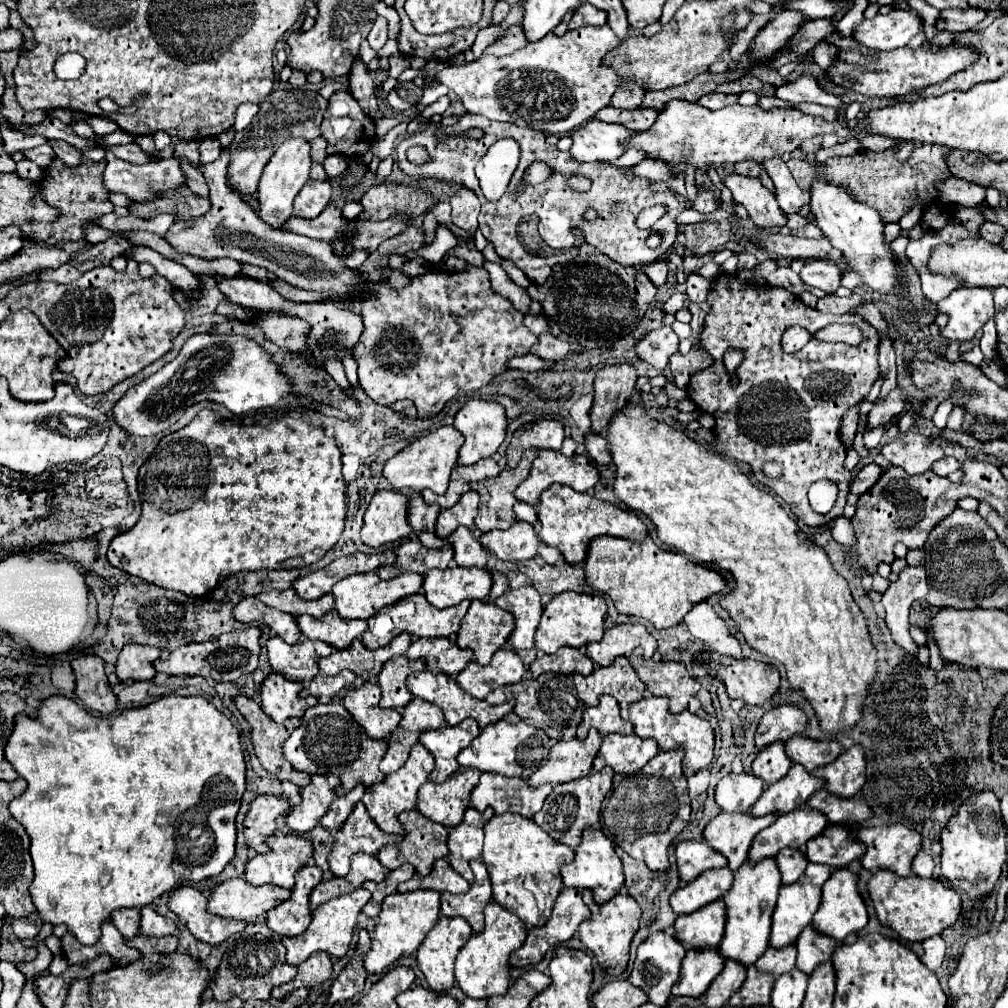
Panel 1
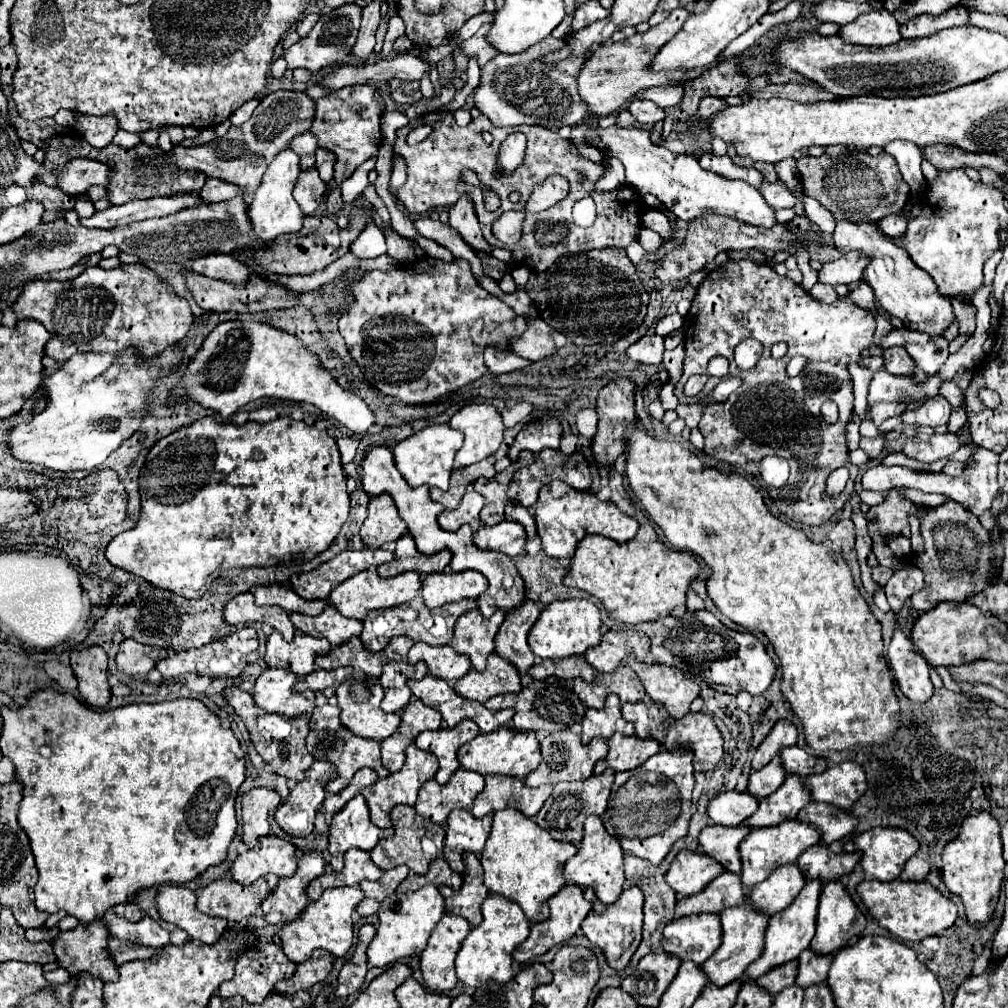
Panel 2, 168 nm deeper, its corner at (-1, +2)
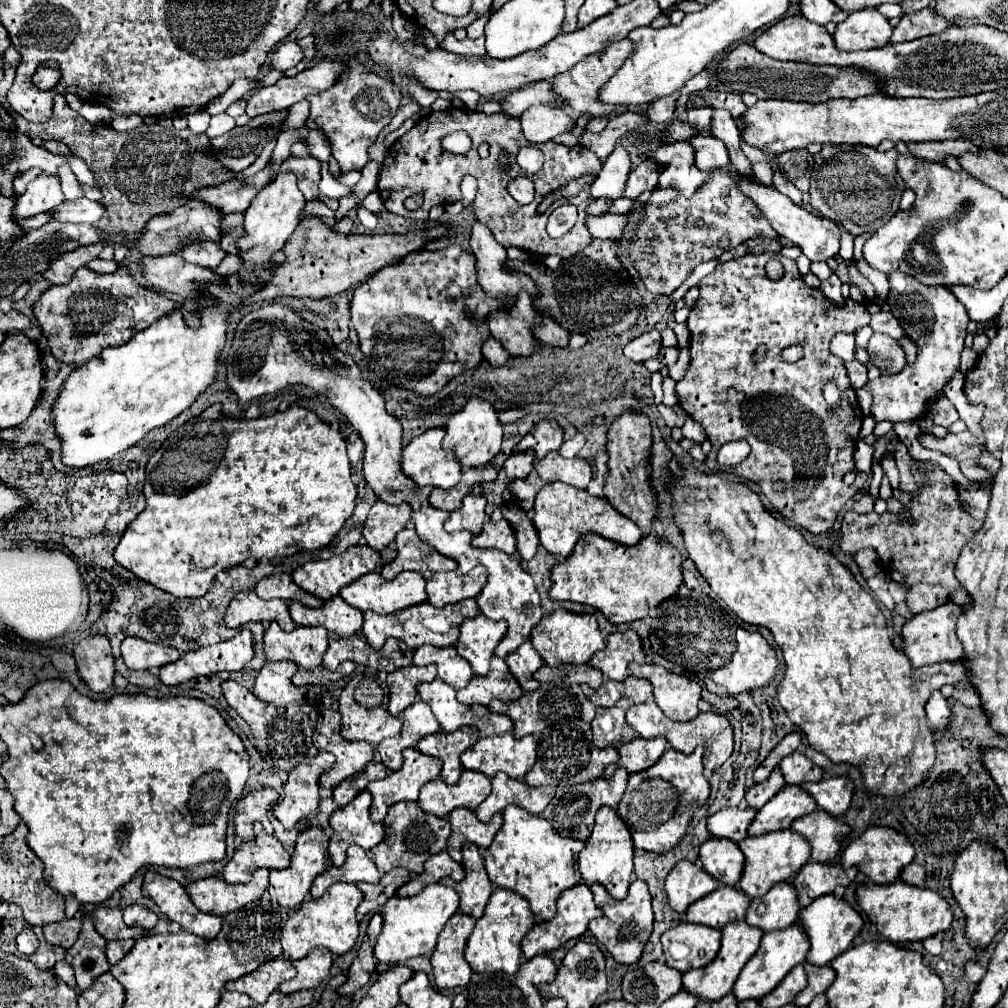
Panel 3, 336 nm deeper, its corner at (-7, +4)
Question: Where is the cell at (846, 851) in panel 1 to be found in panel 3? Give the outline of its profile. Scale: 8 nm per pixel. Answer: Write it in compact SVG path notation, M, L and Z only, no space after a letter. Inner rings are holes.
M807 862L801 872L795 876L793 886L797 892L799 906L805 908L809 906L815 898L833 894L837 886L849 886L851 876L847 870L841 866L831 866L831 864L817 864L817 862Z

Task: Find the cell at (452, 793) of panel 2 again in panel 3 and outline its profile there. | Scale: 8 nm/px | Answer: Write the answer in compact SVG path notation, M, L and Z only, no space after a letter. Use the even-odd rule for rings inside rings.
M463 770L457 784L449 786L443 780L433 780L421 788L419 806L435 816L449 816L455 808L475 810L491 792L491 782L485 774Z

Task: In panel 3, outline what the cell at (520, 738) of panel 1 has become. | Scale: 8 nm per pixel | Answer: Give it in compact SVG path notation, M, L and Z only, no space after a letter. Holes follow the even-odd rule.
M499 734L479 738L475 746L461 754L461 764L467 770L483 772L493 778L497 772L505 772L511 778L521 780L537 758L537 742L533 736L513 738L513 734Z

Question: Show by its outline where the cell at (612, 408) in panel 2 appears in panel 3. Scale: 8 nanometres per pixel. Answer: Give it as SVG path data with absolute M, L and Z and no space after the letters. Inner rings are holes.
M623 412L609 430L607 440L607 452L609 452L609 478L605 484L605 498L609 504L633 520L643 536L647 536L653 530L653 522L657 520L657 500L655 492L651 488L651 424L649 416L643 412Z

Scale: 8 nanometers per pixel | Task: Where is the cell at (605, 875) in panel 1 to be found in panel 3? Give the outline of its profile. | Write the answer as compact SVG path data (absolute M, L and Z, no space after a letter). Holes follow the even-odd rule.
M599 808L587 846L579 852L579 870L585 882L603 884L613 898L621 900L627 896L627 888L633 882L633 840L615 808Z

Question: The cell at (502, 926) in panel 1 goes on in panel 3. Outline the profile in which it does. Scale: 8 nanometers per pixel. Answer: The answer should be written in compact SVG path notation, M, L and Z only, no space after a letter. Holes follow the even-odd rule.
M495 888L485 914L475 922L475 928L467 940L465 960L475 972L507 972L515 974L521 966L521 940L533 928L535 916L529 908L529 902L511 890Z

